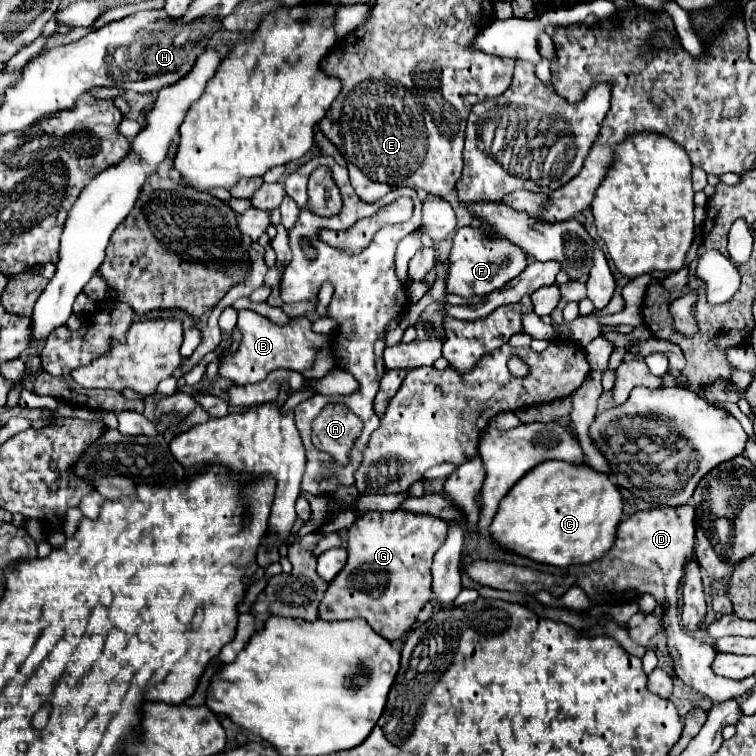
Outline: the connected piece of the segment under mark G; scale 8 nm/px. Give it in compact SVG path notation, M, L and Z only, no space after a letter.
M367 512L357 518L349 528L349 560L345 568L329 584L325 598L319 604L319 618L323 620L347 620L363 618L369 626L393 642L403 638L415 624L419 610L431 600L431 562L439 546L447 538L449 524L441 518L429 514L411 514L411 512Z

